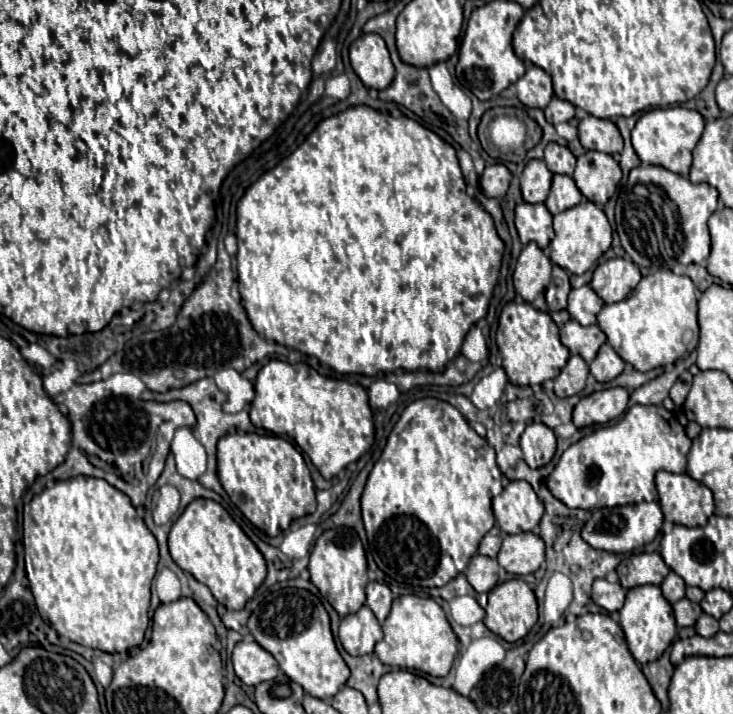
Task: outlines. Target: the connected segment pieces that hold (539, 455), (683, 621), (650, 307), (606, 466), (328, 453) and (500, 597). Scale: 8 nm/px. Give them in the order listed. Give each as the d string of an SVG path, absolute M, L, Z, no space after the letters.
M540 422L528 424L520 438L520 448L524 452L524 462L530 468L546 466L556 454L556 436L554 432Z
M682 598L674 604L674 616L676 616L676 624L680 628L684 626L694 626L698 616L702 614L702 608L699 604L690 602L688 598Z
M658 270L644 276L628 298L616 304L606 304L598 314L598 326L616 354L638 372L674 364L676 360L688 358L688 354L698 346L696 286L688 276Z
M632 406L618 422L612 426L604 426L590 436L584 436L580 442L572 444L560 458L554 472L546 478L546 486L550 492L562 500L568 508L612 508L622 504L638 504L648 500L658 500L658 490L654 484L654 474L660 468L669 468L672 473L686 472L686 458L688 448L692 446L692 440L686 436L684 426L674 418L670 410L660 406Z
M270 360L258 372L254 390L256 396L250 408L252 424L296 442L326 480L334 478L350 462L356 462L374 442L368 394L358 384L324 378L304 362L288 364L282 360Z
M522 578L498 584L488 594L484 624L502 640L524 638L538 620L538 606L532 588Z

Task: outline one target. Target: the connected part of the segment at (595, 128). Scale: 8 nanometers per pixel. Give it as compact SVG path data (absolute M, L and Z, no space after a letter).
M586 116L578 124L580 142L586 150L598 150L606 154L620 154L622 152L622 136L614 122L600 120L596 116Z

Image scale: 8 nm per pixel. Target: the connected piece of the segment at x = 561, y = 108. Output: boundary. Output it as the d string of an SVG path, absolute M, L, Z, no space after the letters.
M552 98L552 102L546 106L546 110L544 110L544 114L546 114L546 120L550 122L550 124L560 124L560 122L570 122L572 118L574 118L574 106L570 104L570 102L566 102L566 100L560 100L560 98Z

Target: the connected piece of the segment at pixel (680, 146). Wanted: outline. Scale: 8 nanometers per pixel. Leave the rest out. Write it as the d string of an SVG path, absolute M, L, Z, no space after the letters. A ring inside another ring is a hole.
M654 108L644 112L634 130L632 130L632 146L644 164L660 164L670 172L676 172L688 178L692 166L692 152L704 132L704 118L696 110L688 108Z

